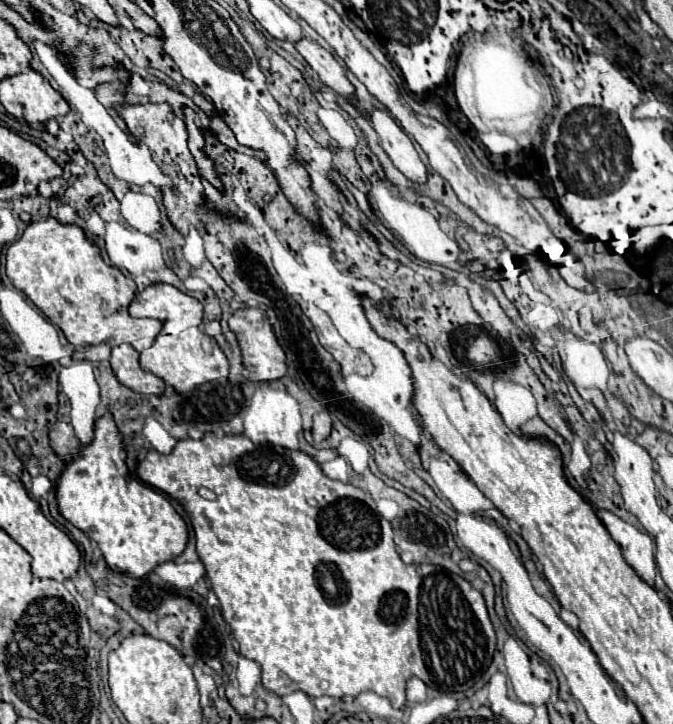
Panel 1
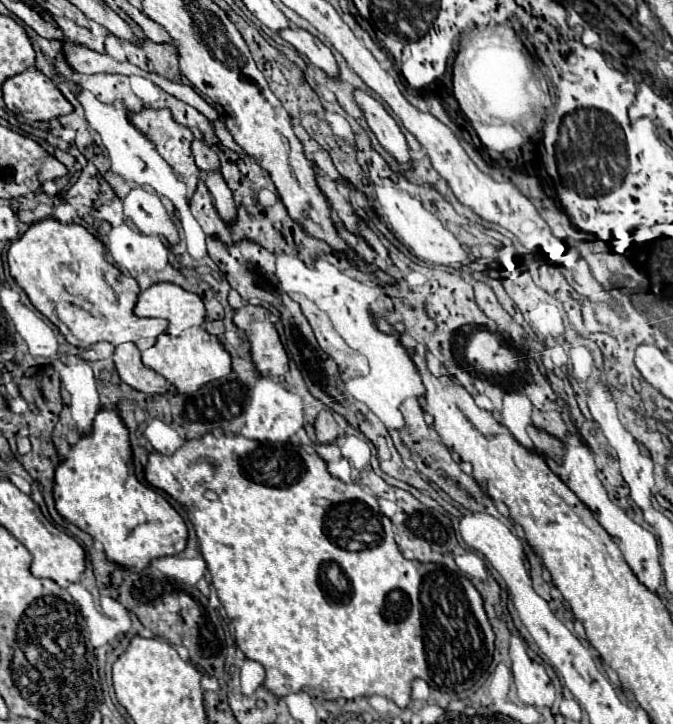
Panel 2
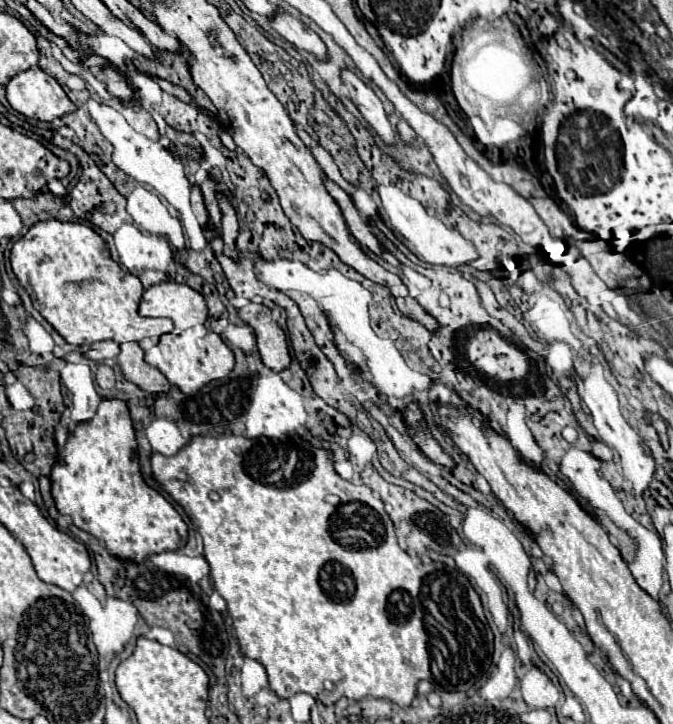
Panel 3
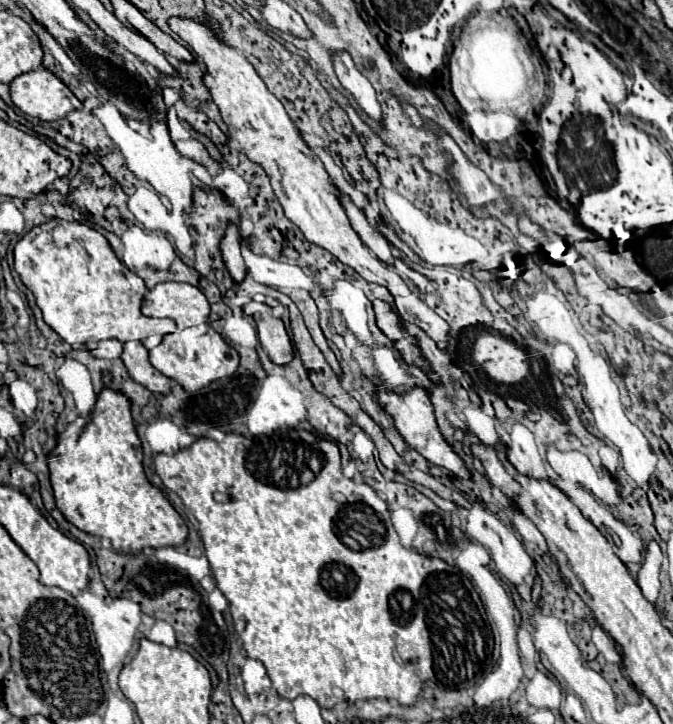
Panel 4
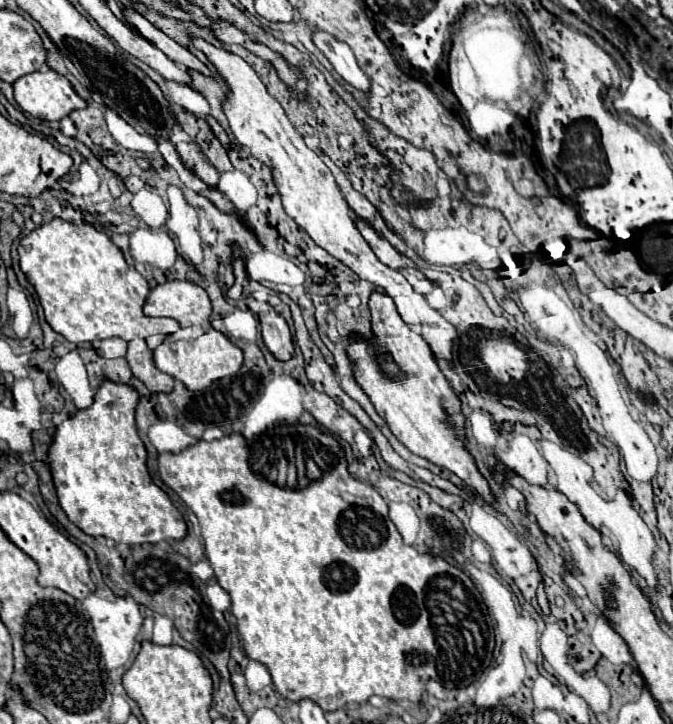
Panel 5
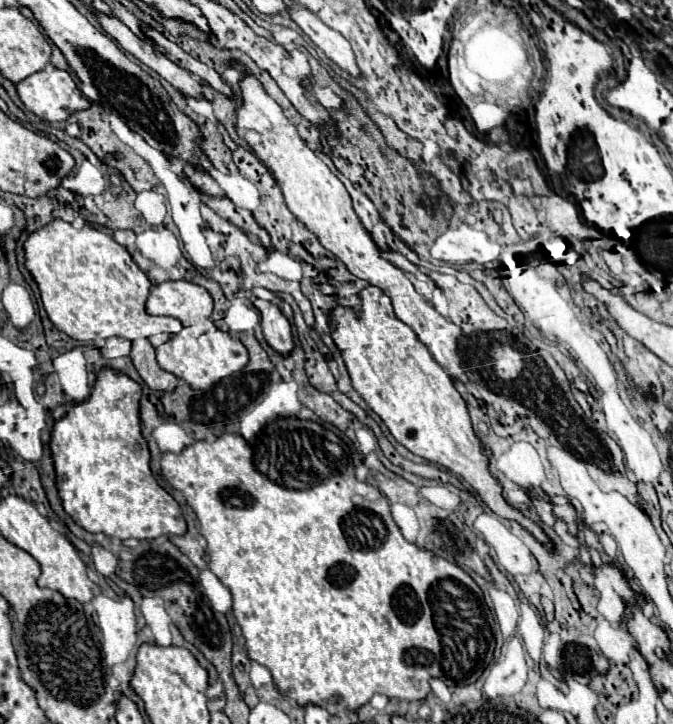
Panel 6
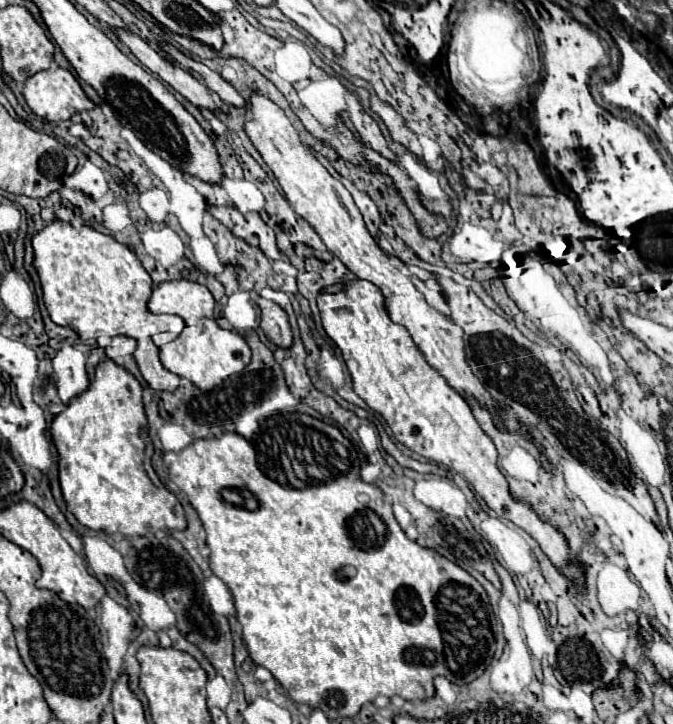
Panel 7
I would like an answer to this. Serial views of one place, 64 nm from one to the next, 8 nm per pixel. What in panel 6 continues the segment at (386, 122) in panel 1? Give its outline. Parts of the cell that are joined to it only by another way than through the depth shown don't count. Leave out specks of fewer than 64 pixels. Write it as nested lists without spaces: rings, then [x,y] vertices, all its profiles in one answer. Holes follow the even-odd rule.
[[[290,6],[290,18],[302,28],[302,32],[344,72],[348,72],[350,76],[360,76],[360,70],[356,66],[356,58],[354,58],[354,52],[348,44],[348,40],[328,28],[322,20],[318,20],[318,16],[314,16],[312,12],[306,12],[306,8],[302,6]]]

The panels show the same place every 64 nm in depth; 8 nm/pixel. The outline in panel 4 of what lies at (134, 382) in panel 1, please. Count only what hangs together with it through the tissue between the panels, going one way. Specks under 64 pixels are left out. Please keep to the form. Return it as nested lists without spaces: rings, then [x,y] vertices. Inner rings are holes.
[[[138,340],[126,342],[120,358],[134,382],[142,384],[150,392],[158,392],[158,394],[170,392],[170,380],[150,364],[148,350],[142,346],[142,342],[138,342]]]

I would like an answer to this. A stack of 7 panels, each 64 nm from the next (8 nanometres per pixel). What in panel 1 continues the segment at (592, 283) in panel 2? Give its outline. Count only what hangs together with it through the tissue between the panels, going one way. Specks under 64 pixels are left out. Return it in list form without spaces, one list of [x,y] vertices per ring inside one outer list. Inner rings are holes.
[[[574,262],[574,266],[570,266],[570,268],[560,266],[560,272],[562,272],[562,278],[566,280],[566,284],[570,284],[574,288],[580,288],[580,290],[588,290],[588,292],[594,290],[594,286],[586,280],[584,266],[580,262]]]

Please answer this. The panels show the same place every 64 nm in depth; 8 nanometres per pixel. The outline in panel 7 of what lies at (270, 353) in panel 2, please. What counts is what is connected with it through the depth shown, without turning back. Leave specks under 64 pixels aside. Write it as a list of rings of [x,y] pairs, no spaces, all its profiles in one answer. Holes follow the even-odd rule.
[[[254,296],[254,302],[260,306],[260,326],[266,334],[266,338],[276,344],[278,348],[290,348],[292,346],[292,330],[290,330],[290,324],[288,324],[288,316],[286,312],[270,302],[270,300],[264,300],[260,296]]]

